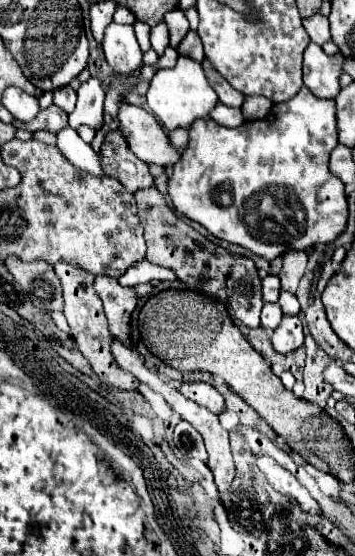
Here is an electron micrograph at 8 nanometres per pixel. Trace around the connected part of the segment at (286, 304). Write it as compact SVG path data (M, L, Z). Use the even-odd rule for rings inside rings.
M281 290L279 306L281 306L283 314L299 314L299 302L297 302L297 296L295 296L295 294L291 294L291 292Z

